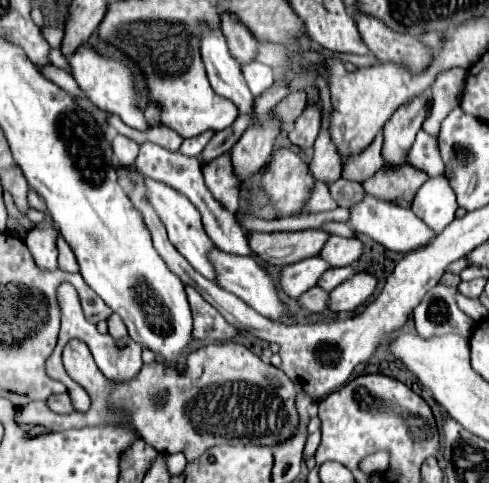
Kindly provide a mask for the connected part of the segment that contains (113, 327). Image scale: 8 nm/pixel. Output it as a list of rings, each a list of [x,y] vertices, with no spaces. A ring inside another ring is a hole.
[[[112,314],[112,316],[108,318],[108,334],[110,334],[112,338],[122,338],[122,336],[128,334],[128,332],[126,332],[126,326],[122,324],[122,318],[120,318],[118,314]]]

